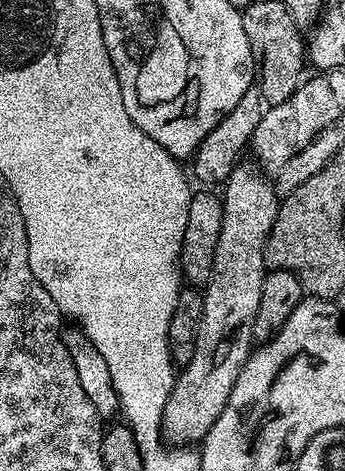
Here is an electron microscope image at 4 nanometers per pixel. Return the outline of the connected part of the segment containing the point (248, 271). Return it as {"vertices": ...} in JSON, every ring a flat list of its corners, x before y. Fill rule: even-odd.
{"vertices":[[236,164,221,189,223,198,221,239,217,239,211,278,207,280,202,290,203,310,195,336,195,354,187,365,182,366,175,380,175,387,165,403,163,436,175,447,191,447,202,442,209,427,217,423,217,415,225,411,225,403,229,403,229,395,233,395,233,383,237,383,241,367,245,367,253,352,255,341,253,323,257,319,257,307,261,304,261,283,269,271,267,264,263,262,263,252,269,239,269,231,277,219,281,197,275,192,274,184,254,164,251,164,252,166,243,164]]}

